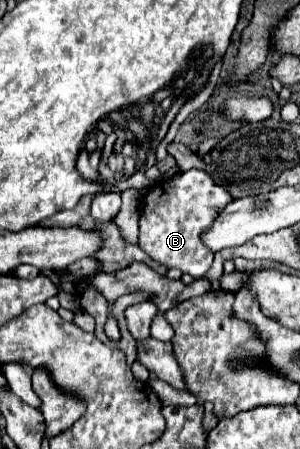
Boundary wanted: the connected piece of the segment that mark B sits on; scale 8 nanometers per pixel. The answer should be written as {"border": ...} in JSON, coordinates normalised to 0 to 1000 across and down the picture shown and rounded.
{"border":[[[633,376],[587,399],[520,408],[480,434],[480,479],[467,488],[460,537],[467,555],[560,599],[587,595],[607,608],[633,608],[647,621],[667,621],[700,599],[713,572],[713,563],[700,563],[700,555],[673,541],[673,519],[700,510],[713,483],[760,457],[760,448],[780,448],[780,439],[667,376]]]}

